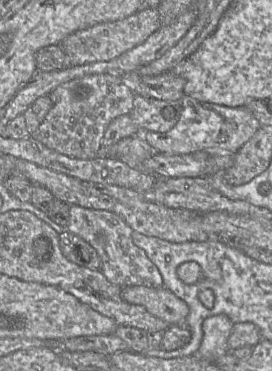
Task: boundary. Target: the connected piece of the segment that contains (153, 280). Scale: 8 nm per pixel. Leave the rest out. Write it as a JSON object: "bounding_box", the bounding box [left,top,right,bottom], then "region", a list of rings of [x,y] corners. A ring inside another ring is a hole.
{"bounding_box":[66,205,163,288],"region":[[[70,205],[69,222],[66,229],[89,243],[101,259],[100,271],[112,285],[119,288],[146,286],[163,288],[162,277],[146,253],[132,242],[133,229],[116,214],[97,209]]]}

